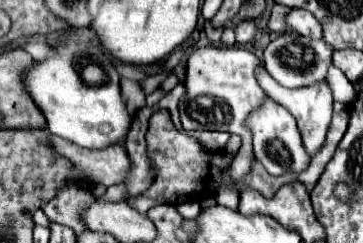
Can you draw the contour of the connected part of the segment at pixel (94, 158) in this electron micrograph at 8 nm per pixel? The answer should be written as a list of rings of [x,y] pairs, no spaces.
[[[50,135],[48,145],[74,169],[82,171],[88,181],[104,183],[106,187],[110,187],[126,179],[126,169],[130,167],[130,161],[122,145],[108,145],[104,149],[84,149],[58,135]]]

